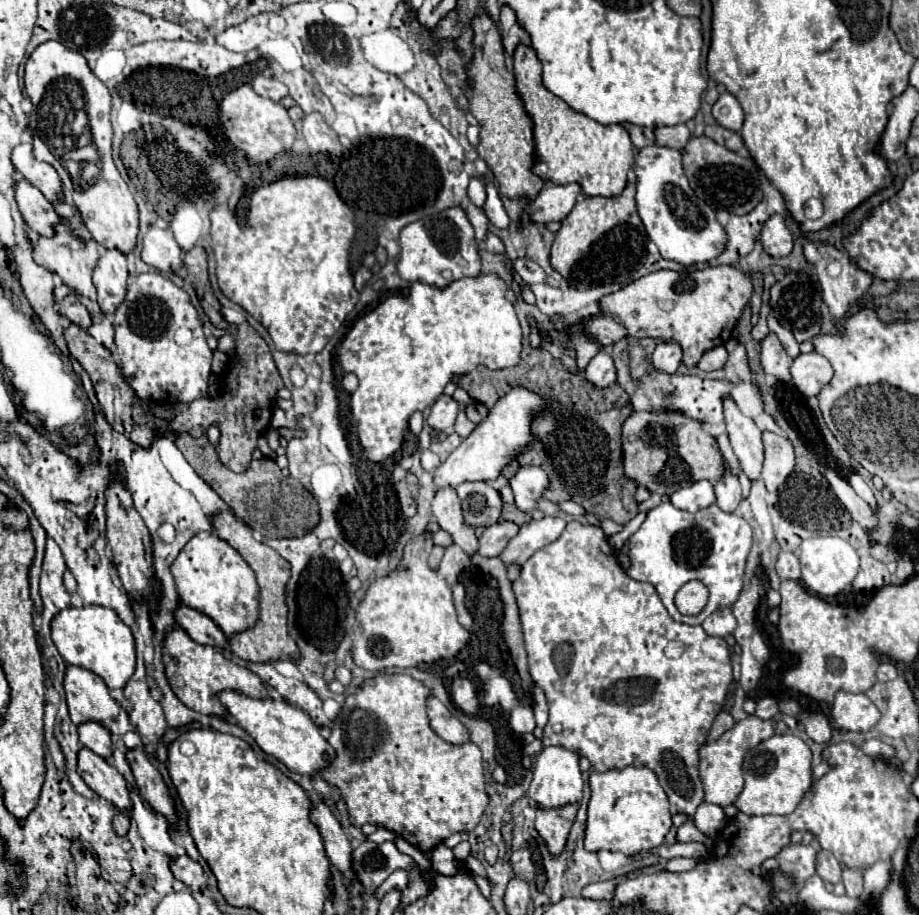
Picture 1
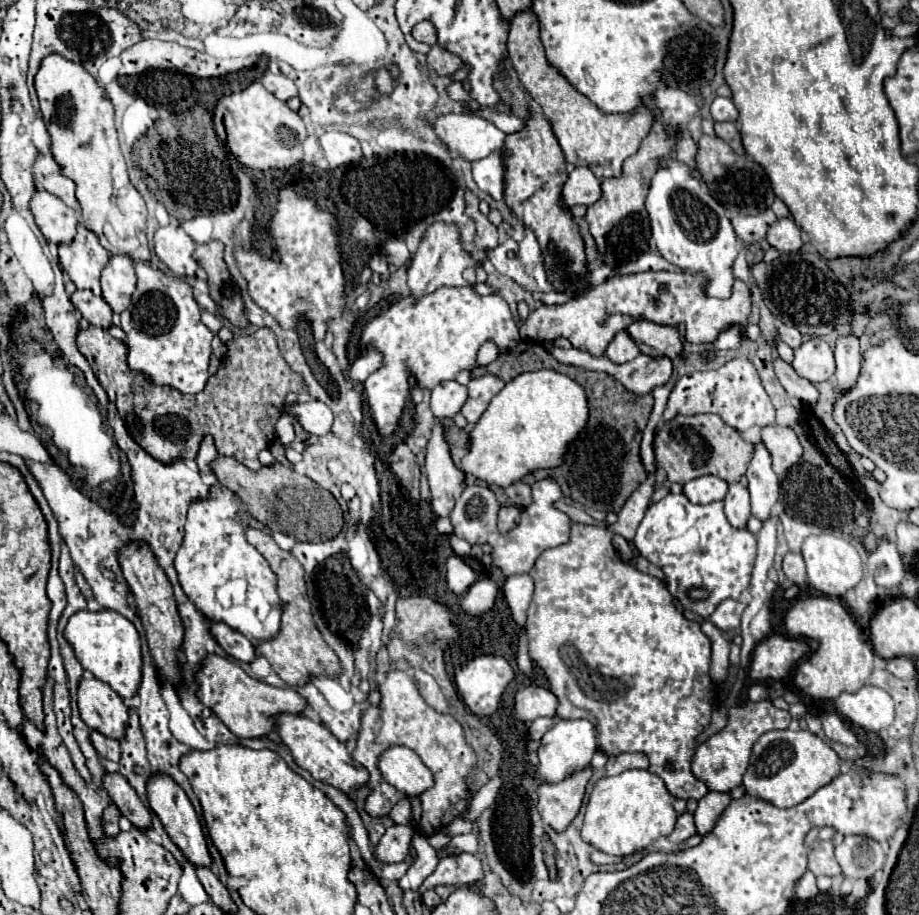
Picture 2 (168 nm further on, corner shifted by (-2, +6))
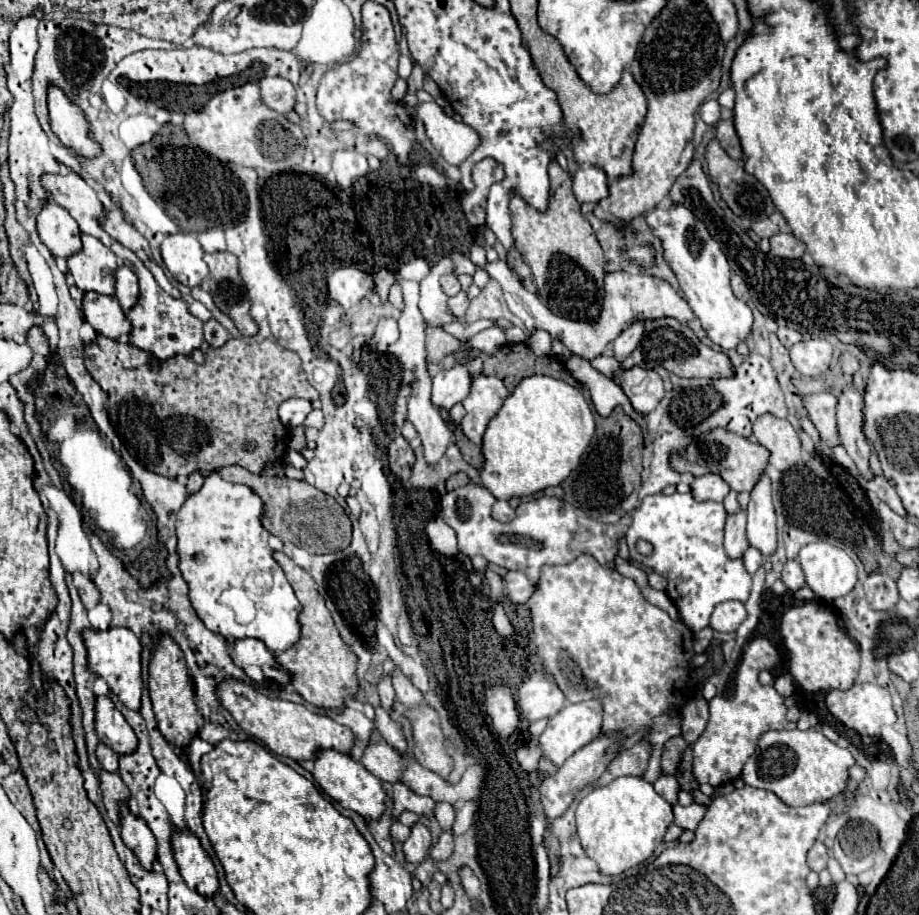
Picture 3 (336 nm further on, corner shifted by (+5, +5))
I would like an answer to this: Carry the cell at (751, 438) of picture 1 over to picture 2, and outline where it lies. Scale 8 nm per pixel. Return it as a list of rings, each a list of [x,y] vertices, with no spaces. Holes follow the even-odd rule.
[[[764,444],[754,446],[754,456],[750,460],[746,478],[748,478],[750,500],[752,500],[752,516],[764,522],[770,518],[772,506],[776,504],[780,494],[780,482],[772,470],[772,460]]]

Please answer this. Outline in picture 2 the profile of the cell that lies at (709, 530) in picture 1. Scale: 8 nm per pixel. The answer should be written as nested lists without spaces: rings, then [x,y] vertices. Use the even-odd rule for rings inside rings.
[[[668,494],[648,506],[632,542],[640,556],[664,570],[670,594],[702,618],[708,618],[722,600],[740,598],[742,590],[750,586],[756,538],[746,528],[734,530],[730,526],[722,502],[690,504],[684,494]],[[692,588],[704,588],[708,596],[702,600],[690,598],[688,590]]]

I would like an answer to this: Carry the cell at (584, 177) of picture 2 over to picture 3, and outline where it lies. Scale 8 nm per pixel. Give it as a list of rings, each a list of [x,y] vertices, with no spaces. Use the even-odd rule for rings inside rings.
[[[579,167],[573,175],[573,195],[579,203],[599,203],[607,195],[607,177],[597,167]]]

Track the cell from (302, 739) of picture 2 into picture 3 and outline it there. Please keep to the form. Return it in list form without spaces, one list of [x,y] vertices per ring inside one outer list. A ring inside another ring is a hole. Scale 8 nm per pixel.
[[[317,749],[313,759],[313,779],[321,785],[321,789],[337,801],[341,807],[351,809],[363,817],[377,819],[385,811],[385,793],[381,781],[371,775],[359,761],[353,761],[349,755],[339,753],[337,749]]]

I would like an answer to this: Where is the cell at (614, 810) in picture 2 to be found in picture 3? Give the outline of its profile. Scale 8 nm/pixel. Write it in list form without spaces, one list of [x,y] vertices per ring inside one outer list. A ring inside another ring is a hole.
[[[623,775],[605,787],[595,787],[577,805],[577,835],[581,847],[593,861],[597,861],[605,875],[619,875],[651,857],[663,843],[665,829],[671,823],[671,805],[655,793],[649,781],[635,775]]]

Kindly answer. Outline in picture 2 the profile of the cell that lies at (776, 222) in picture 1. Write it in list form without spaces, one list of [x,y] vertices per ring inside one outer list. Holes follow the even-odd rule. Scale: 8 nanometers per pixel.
[[[792,218],[778,220],[776,224],[770,226],[768,236],[766,236],[768,244],[784,254],[796,252],[802,246],[802,230],[796,226],[796,222],[790,222],[790,220]]]

